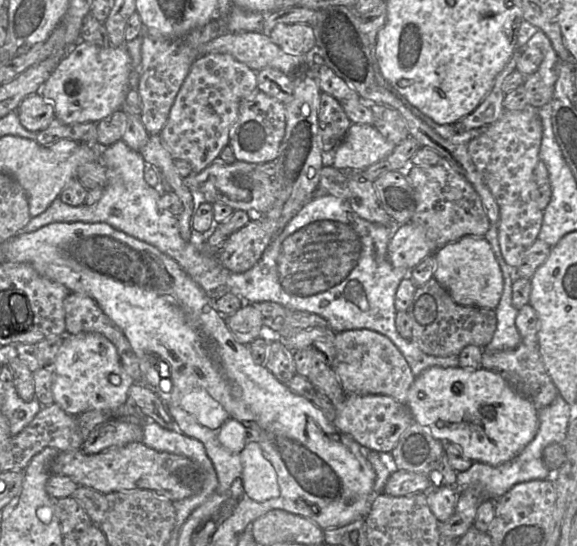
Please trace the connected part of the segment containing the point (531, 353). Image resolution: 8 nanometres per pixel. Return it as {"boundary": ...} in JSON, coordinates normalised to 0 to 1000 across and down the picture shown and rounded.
{"boundary":[[[903,626],[891,639],[858,645],[837,641],[834,674],[865,685],[898,722],[917,731],[931,751],[951,744],[971,723],[941,667],[932,634],[917,636]]]}

